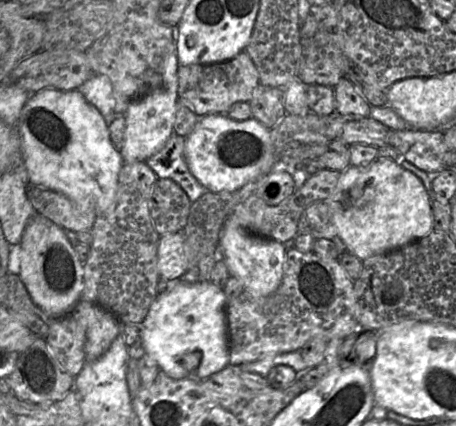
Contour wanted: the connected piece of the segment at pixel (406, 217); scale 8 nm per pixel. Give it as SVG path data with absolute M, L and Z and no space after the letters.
M376 159L367 165L351 165L341 172L334 192L323 201L328 206L337 236L344 241L347 251L361 260L423 238L434 227L431 201L422 181L395 161Z

